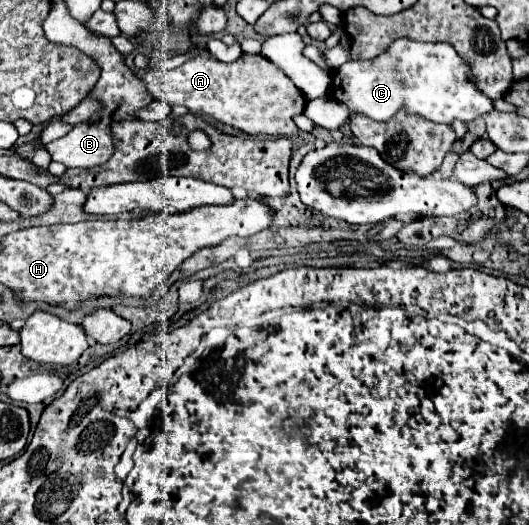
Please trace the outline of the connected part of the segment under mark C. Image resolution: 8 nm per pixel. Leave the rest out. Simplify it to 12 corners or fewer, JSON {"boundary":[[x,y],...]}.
{"boundary":[[395,40],[339,70],[349,116],[471,122],[493,100],[447,42]]}

